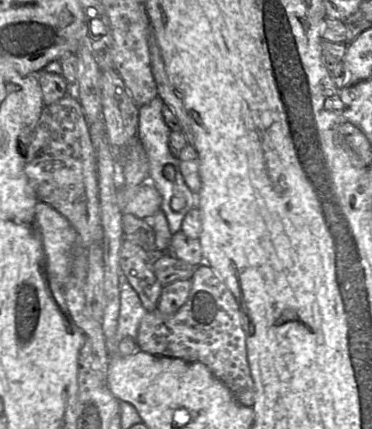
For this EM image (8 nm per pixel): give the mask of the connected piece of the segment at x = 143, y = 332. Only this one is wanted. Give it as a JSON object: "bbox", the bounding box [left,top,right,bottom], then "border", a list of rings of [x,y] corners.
{"bbox":[135,261,254,407],"border":[[[204,261],[195,268],[195,271],[190,279],[191,281],[191,289],[188,295],[186,302],[172,315],[162,314],[157,309],[146,312],[145,316],[140,322],[137,337],[135,339],[135,343],[137,347],[145,353],[154,355],[154,356],[164,356],[164,357],[173,357],[179,358],[187,362],[201,362],[203,363],[212,374],[221,380],[233,393],[236,400],[247,407],[252,407],[254,404],[254,383],[251,376],[250,368],[247,361],[247,349],[246,349],[246,340],[245,333],[242,328],[241,316],[239,313],[239,309],[236,303],[236,300],[224,281],[216,274],[216,272]]]}

